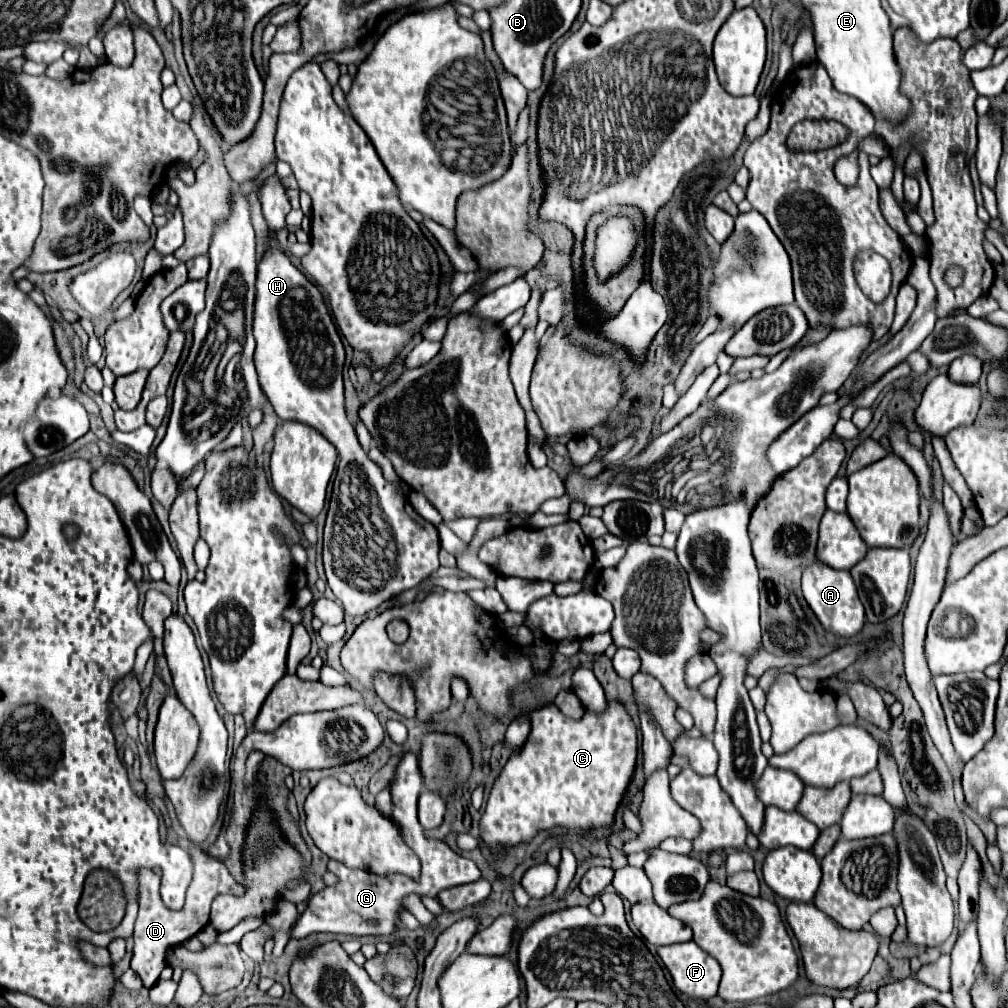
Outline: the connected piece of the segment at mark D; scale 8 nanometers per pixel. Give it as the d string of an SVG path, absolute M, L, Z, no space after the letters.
M193 850L193 864L195 864L195 872L193 872L193 880L187 888L187 900L185 906L181 908L181 912L171 912L160 895L161 878L149 869L142 869L142 878L145 878L145 890L143 896L139 896L139 914L135 920L135 948L133 948L133 958L131 958L131 968L141 976L143 986L151 988L157 980L161 970L167 966L167 950L189 940L191 936L195 936L207 922L209 922L209 908L211 902L217 894L235 894L241 896L245 892L245 888L233 880L233 876L227 872L225 864L219 862L217 858L207 856L203 850Z

